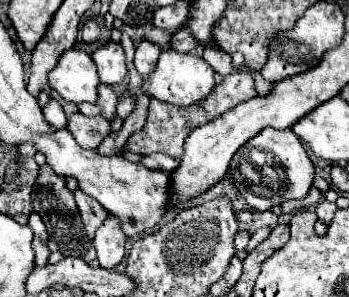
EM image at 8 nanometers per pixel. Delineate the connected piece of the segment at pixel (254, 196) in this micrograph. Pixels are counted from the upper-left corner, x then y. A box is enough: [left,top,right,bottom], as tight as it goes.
[230,129,314,211]

